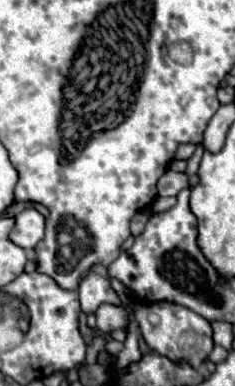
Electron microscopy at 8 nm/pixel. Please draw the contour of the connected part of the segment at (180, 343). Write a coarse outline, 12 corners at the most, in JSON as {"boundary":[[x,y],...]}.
{"boundary":[[167,301],[135,311],[149,349],[197,369],[209,321]]}

